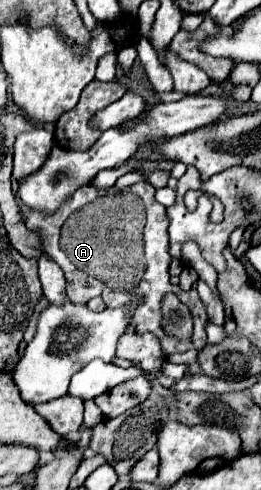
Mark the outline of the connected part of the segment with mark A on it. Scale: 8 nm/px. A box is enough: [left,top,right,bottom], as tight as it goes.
[26,180,206,356]

